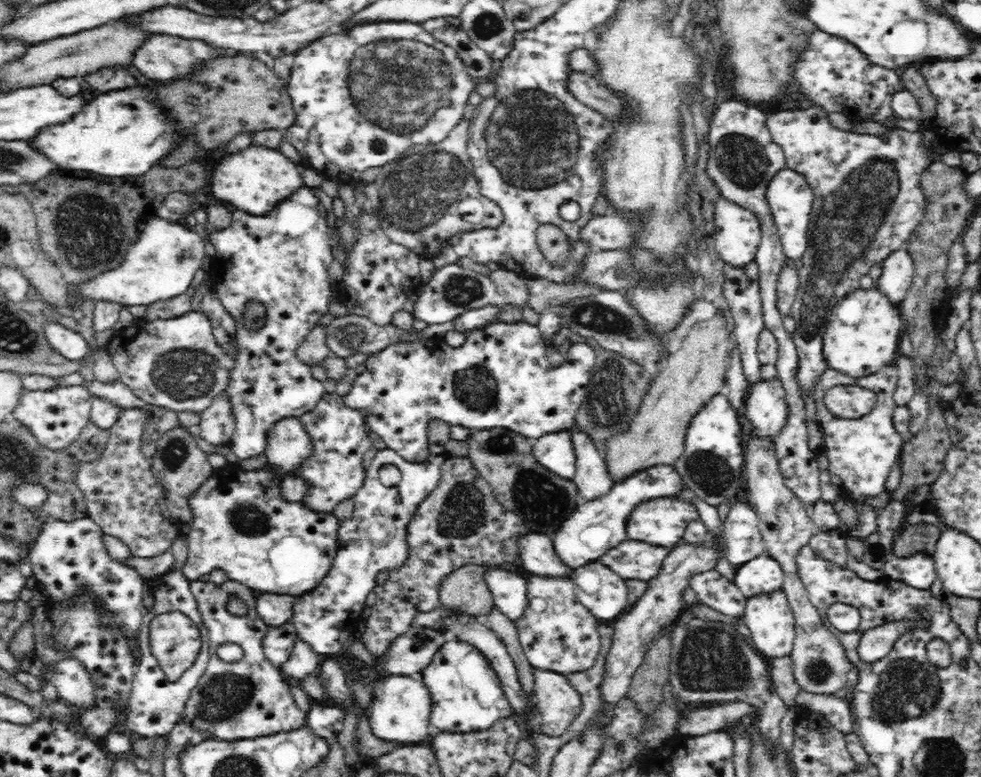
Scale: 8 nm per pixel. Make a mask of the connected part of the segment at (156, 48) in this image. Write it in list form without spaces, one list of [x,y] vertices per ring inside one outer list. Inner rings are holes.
[[[152,36],[134,55],[131,68],[140,76],[146,74],[145,79],[166,82],[176,77],[189,77],[193,73],[191,68],[194,65],[197,67],[210,58],[220,58],[222,54],[230,52],[230,49],[218,49],[202,40],[186,42],[184,38],[174,38],[174,36]]]

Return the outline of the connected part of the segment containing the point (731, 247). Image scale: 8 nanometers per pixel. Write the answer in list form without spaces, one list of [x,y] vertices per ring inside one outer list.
[[[722,195],[715,204],[715,248],[726,266],[746,267],[755,262],[761,244],[761,224],[757,216]]]

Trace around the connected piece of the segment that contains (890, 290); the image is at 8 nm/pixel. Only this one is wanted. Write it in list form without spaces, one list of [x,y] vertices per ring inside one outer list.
[[[903,248],[890,254],[882,263],[882,274],[873,288],[878,289],[890,302],[900,307],[913,282],[915,274],[913,259]]]

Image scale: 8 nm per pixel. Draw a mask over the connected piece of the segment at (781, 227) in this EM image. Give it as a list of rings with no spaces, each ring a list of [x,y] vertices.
[[[788,167],[778,170],[766,188],[766,201],[768,201],[772,220],[776,225],[783,252],[787,258],[801,258],[807,250],[807,232],[814,199],[813,190],[805,177]]]

